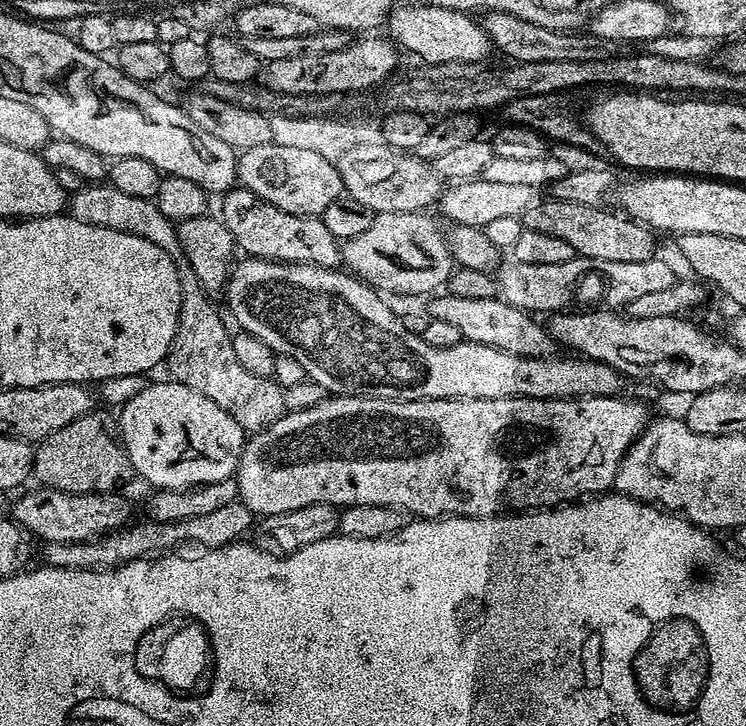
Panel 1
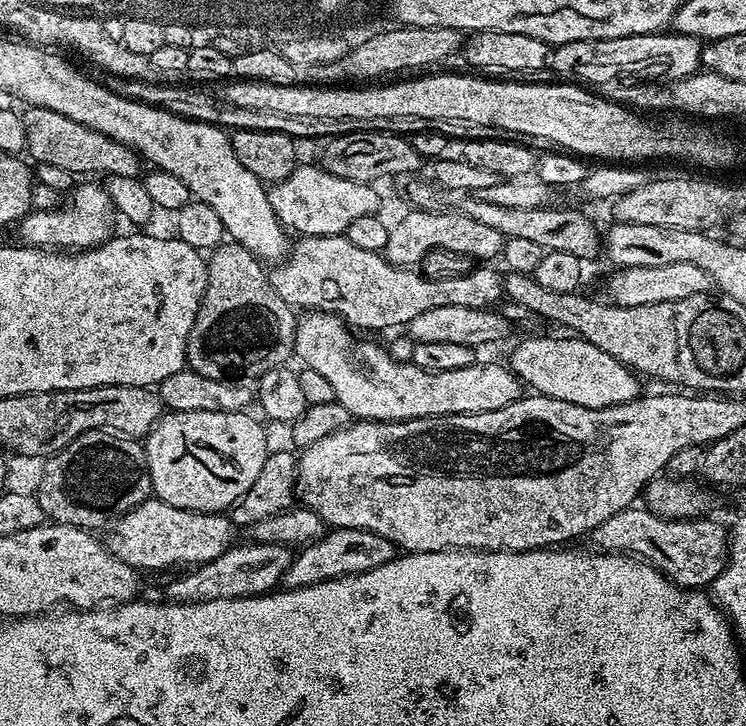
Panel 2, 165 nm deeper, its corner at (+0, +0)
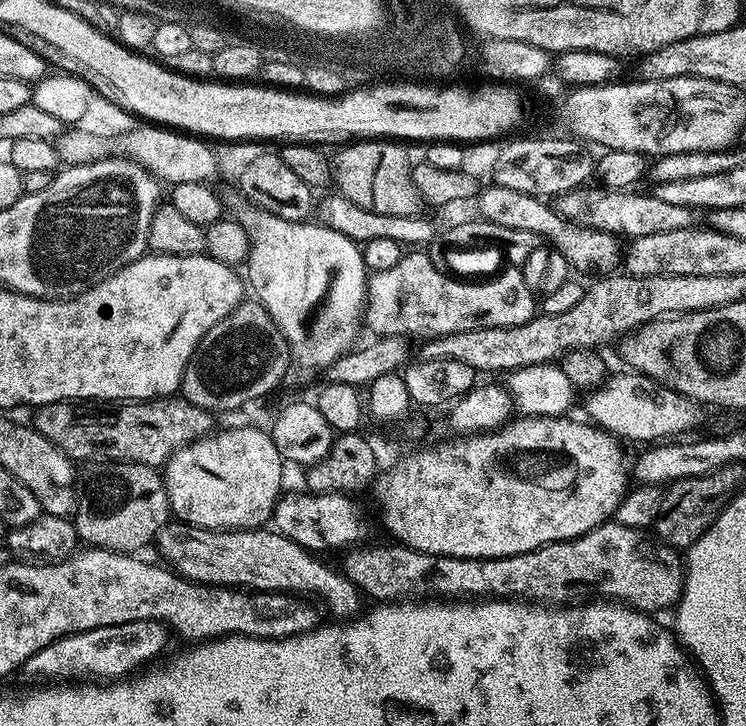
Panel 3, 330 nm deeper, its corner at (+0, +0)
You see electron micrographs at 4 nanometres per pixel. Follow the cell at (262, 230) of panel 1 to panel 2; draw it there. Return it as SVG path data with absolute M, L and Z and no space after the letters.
M302 236L291 245L290 255L275 265L276 269L268 272L270 286L286 303L296 310L313 312L332 312L341 316L344 323L353 329L369 328L372 332L380 332L383 328L406 326L418 314L430 310L434 306L470 306L471 308L489 308L496 306L505 295L506 289L501 273L496 273L492 266L476 266L473 272L465 276L444 276L441 280L431 280L428 276L416 272L415 267L391 264L379 252L361 250L354 242L343 236Z

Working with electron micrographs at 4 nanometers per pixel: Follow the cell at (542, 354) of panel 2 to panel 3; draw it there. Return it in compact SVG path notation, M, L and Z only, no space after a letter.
M623 370L617 376L609 375L599 387L587 393L588 401L584 408L588 411L587 419L597 428L627 440L654 440L662 442L673 437L672 434L692 428L696 424L697 405L682 394L670 390L664 384L657 384L641 372Z

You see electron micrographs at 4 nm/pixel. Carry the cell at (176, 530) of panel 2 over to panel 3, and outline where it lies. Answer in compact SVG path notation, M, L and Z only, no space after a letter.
M170 522L161 530L158 537L160 552L165 556L167 563L185 580L197 584L218 584L226 588L238 588L253 592L290 592L293 594L308 594L313 592L321 596L328 603L328 608L336 618L352 618L361 611L360 600L362 593L355 588L349 580L339 571L327 568L323 559L317 558L307 548L298 546L289 536L273 530L271 527L263 528L233 528L231 530L213 530L211 528L196 528L192 524Z

